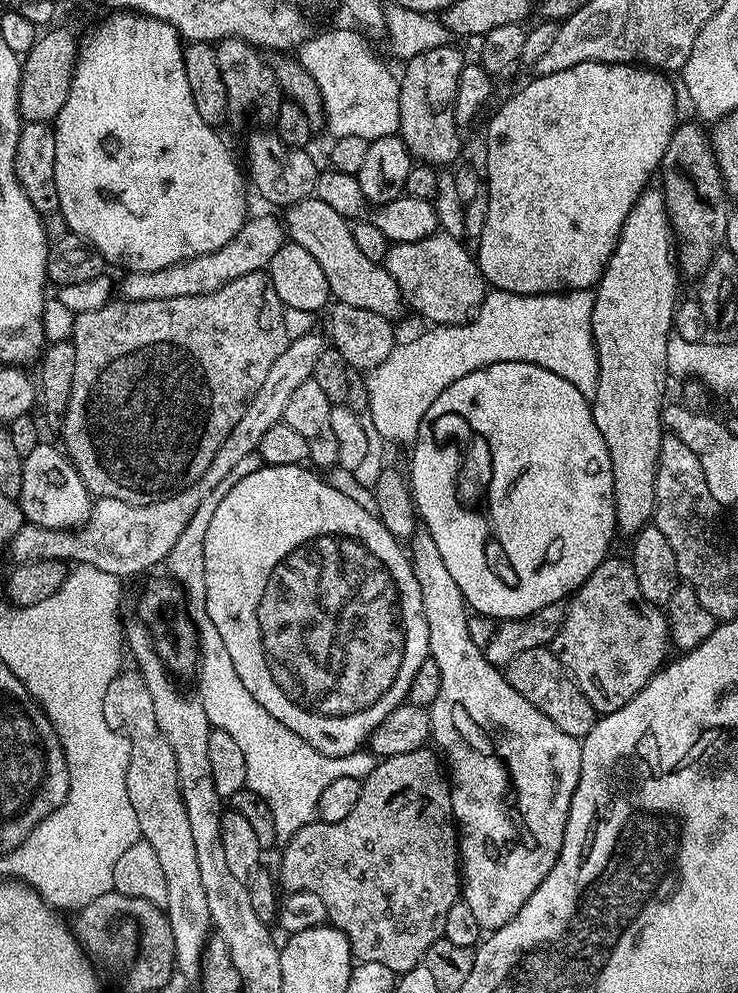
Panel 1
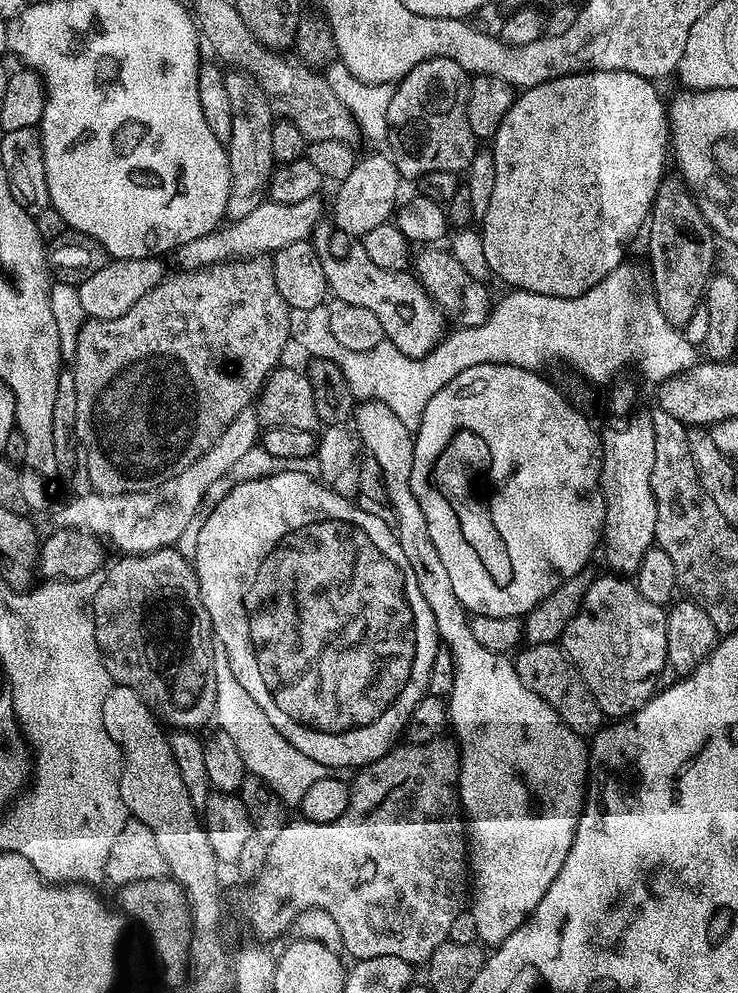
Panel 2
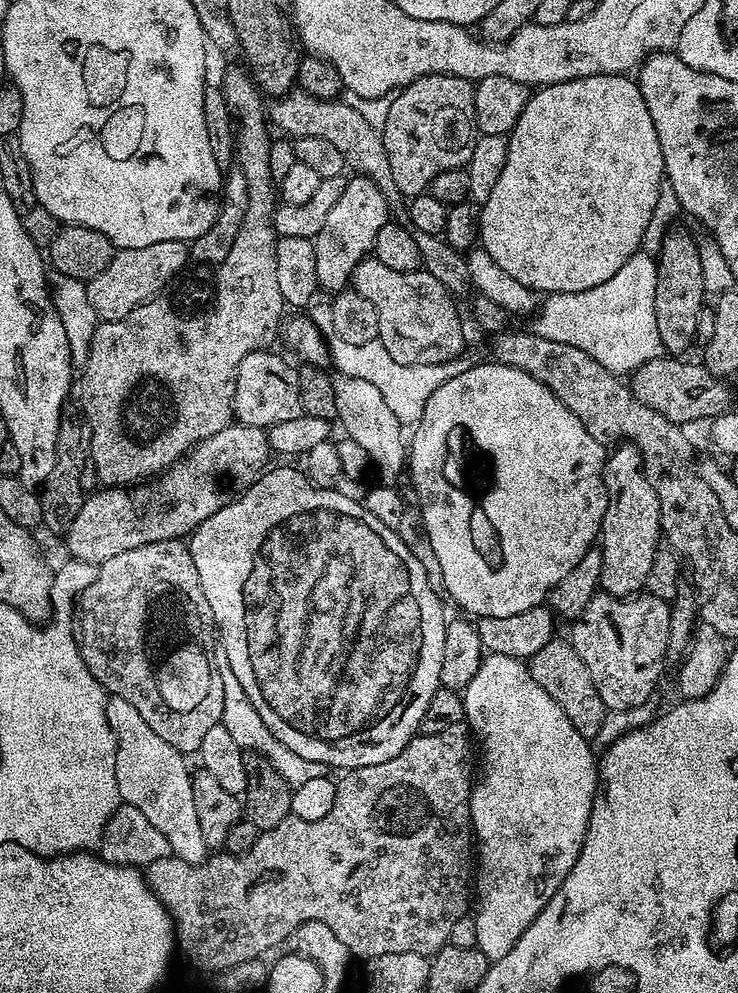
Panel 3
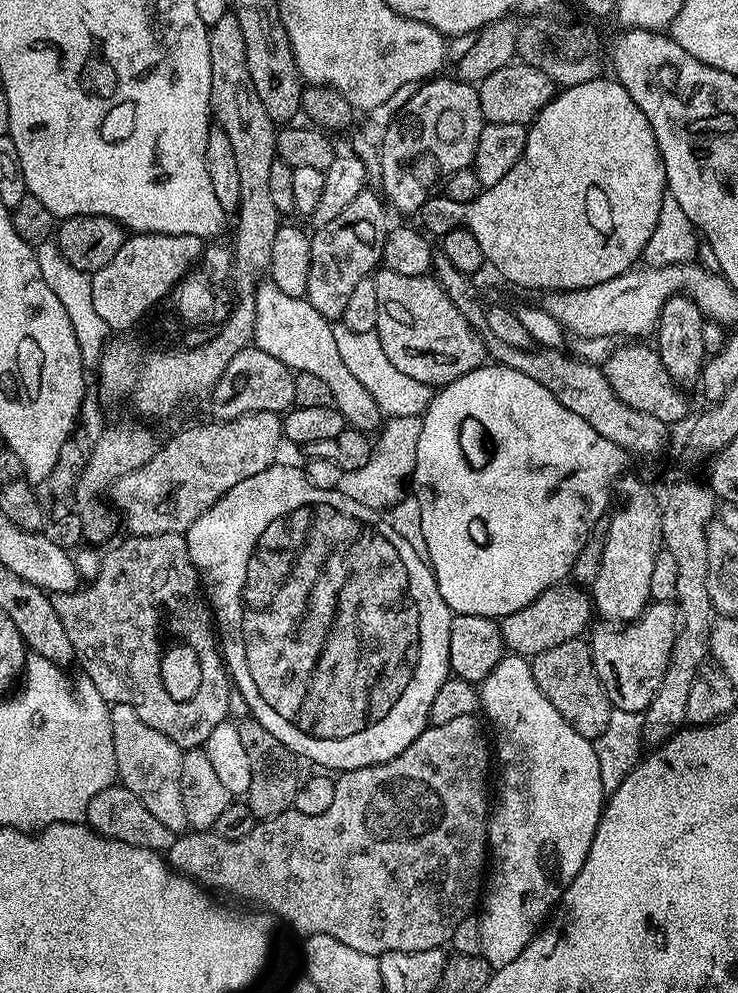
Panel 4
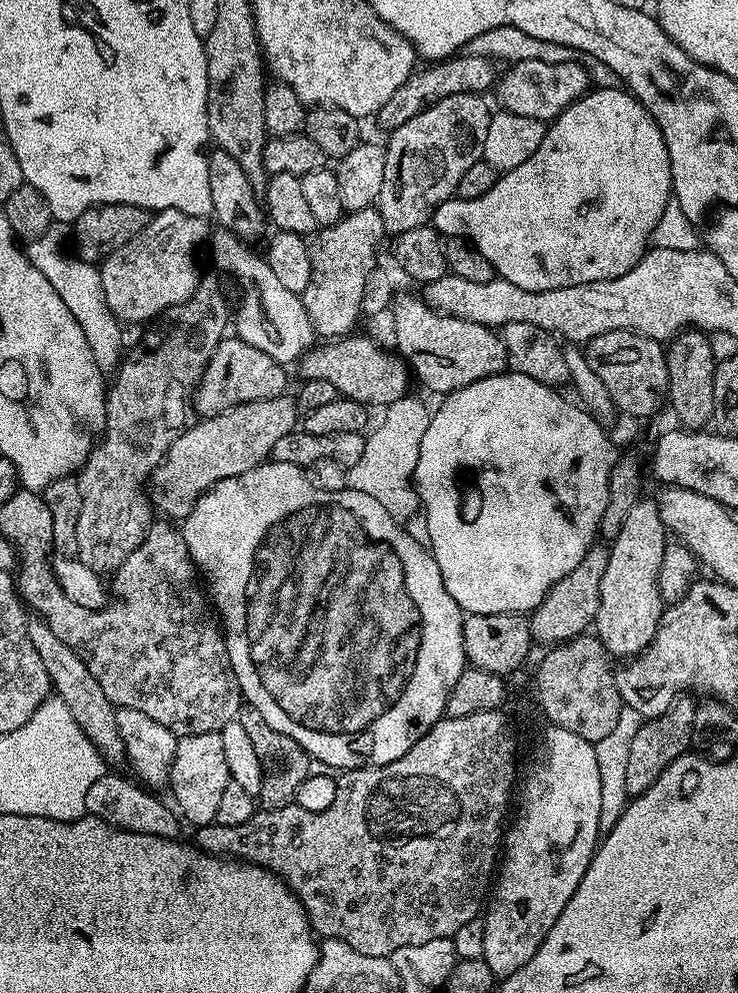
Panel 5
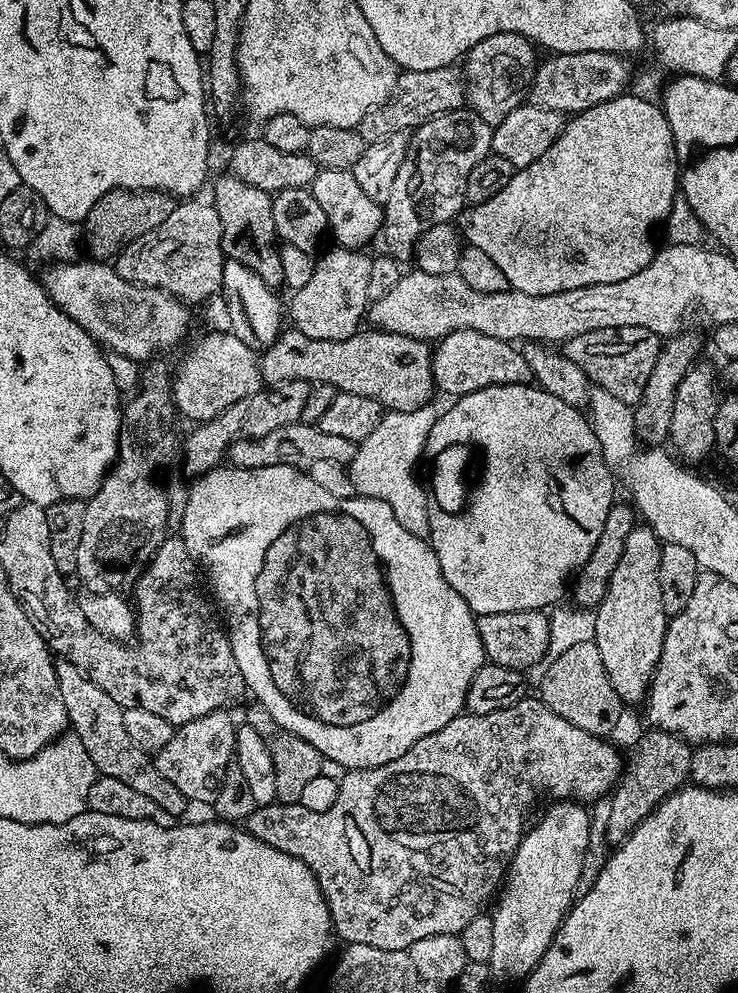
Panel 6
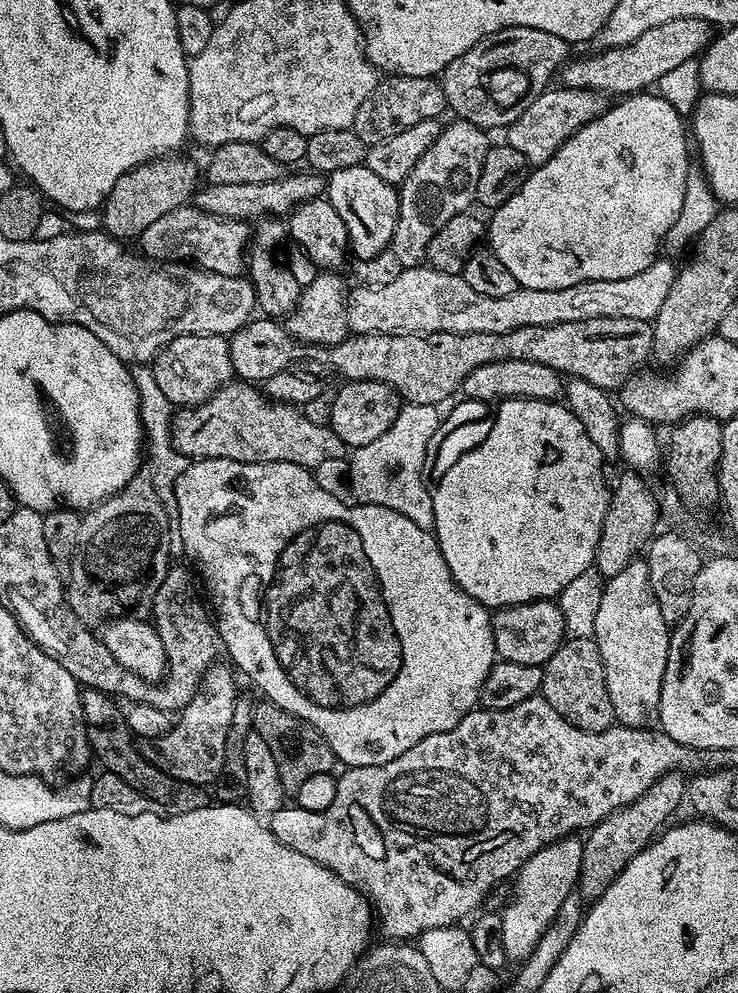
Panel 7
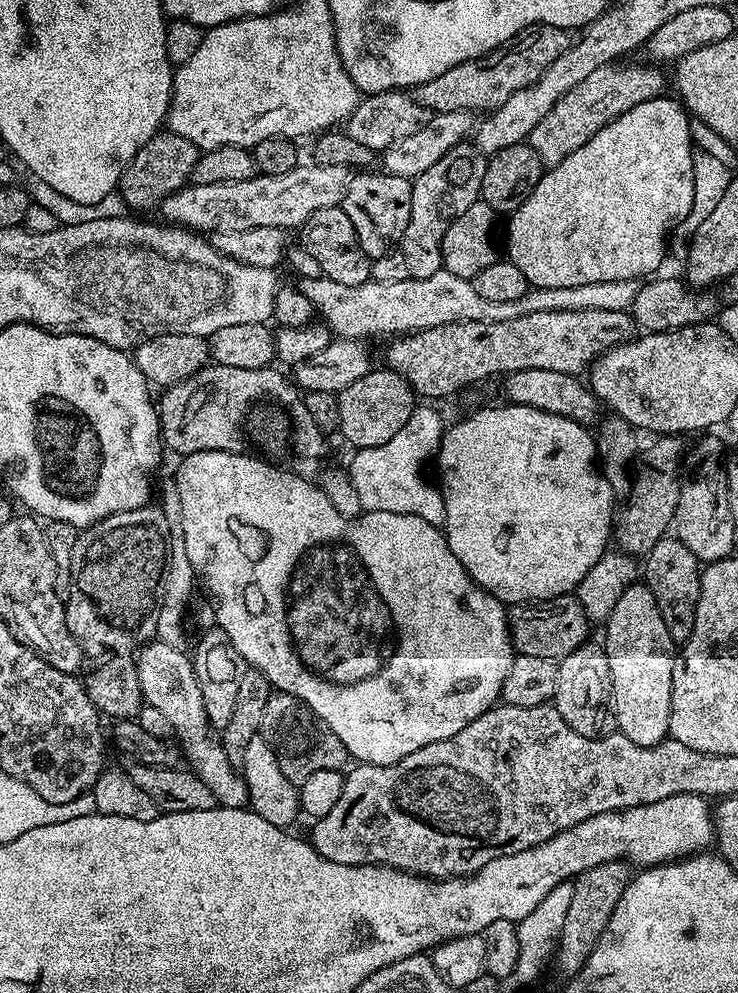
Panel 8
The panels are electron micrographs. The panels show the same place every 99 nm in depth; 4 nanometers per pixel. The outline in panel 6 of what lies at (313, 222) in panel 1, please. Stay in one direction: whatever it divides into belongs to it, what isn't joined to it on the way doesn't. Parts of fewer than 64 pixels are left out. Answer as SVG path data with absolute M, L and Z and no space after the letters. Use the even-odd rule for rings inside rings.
M458 330L441 338L432 348L432 373L436 388L452 396L448 398L474 394L490 386L527 384L532 380L523 351L513 341L490 338L490 334L478 334L478 330Z

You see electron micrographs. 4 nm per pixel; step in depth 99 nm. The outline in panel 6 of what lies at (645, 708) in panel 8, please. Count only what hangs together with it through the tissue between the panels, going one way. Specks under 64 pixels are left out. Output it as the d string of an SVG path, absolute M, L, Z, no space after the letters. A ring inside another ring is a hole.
M637 523L626 538L622 559L610 582L602 602L596 605L596 645L602 654L602 666L610 678L610 686L625 705L639 706L645 703L652 675L662 654L669 616L662 606L662 586L658 586L658 566L662 541L647 524Z

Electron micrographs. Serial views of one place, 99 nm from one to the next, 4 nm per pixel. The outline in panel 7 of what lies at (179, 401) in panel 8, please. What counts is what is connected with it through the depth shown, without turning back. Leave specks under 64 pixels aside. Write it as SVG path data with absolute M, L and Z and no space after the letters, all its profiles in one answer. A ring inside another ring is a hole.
M252 382L223 384L206 402L177 407L172 417L172 441L182 455L192 460L230 458L243 464L294 462L309 470L315 470L329 458L345 458L350 452L331 426L310 422L299 407L265 396Z

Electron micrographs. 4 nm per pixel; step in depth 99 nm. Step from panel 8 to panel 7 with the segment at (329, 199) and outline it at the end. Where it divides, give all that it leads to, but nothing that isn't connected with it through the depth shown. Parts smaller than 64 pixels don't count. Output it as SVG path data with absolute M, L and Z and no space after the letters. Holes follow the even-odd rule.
M305 171L298 173L297 176L288 174L274 182L261 182L250 186L208 184L197 191L194 204L211 216L220 216L224 220L252 222L257 218L284 218L299 204L304 204L307 200L315 200L325 191L325 177Z

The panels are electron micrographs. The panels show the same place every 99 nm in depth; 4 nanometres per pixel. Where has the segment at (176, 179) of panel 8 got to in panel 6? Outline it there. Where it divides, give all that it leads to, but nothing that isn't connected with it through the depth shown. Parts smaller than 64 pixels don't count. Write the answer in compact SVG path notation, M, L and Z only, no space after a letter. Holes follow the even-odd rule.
M115 188L107 192L90 210L88 217L82 221L82 244L91 259L101 262L111 261L119 256L134 238L150 234L154 226L162 226L166 218L176 209L177 197L166 192L145 192L135 188Z

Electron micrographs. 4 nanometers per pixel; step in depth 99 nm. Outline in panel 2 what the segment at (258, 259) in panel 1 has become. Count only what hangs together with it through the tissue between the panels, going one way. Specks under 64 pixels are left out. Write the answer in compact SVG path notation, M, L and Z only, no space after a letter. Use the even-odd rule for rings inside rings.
M319 195L306 198L303 202L274 202L266 199L255 207L246 218L238 218L227 226L216 231L194 238L194 242L186 242L175 249L177 269L185 272L197 272L200 268L209 268L212 264L223 264L227 260L246 260L264 258L282 250L282 246L291 246L293 242L302 242L311 237L313 229L321 221L326 204L320 201Z

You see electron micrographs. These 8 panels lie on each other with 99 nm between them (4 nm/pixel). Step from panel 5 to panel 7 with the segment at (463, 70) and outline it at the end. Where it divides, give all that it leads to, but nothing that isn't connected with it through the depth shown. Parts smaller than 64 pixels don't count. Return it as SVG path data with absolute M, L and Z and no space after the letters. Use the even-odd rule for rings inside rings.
M389 75L381 79L370 98L358 106L358 114L351 129L364 145L371 146L386 138L394 138L394 134L402 134L402 130L410 130L410 126L415 126L417 122L443 117L443 112L446 112L446 105L439 79L430 76Z

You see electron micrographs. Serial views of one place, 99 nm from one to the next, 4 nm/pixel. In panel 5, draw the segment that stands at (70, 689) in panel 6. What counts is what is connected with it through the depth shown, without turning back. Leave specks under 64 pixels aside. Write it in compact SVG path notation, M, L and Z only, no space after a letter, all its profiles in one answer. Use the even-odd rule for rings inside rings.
M32 618L28 621L28 633L30 642L34 642L34 650L38 650L38 658L42 658L42 666L46 666L46 674L52 680L52 692L59 696L62 702L66 702L66 710L74 717L74 722L82 726L82 734L94 742L94 750L104 759L105 765L123 765L126 761L126 746L122 746L122 736L118 734L118 722L116 721L116 708L102 694L102 686L94 679L94 674L86 670L86 662L78 658L78 654L46 622L39 618Z

